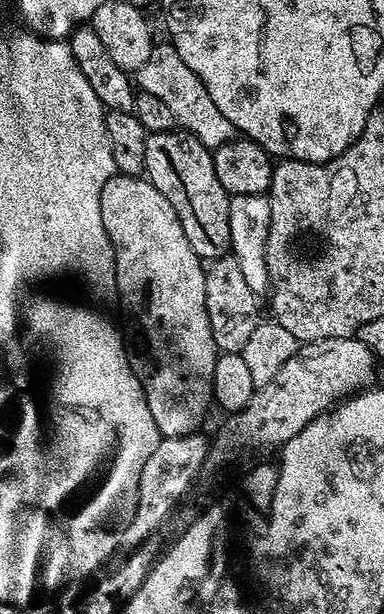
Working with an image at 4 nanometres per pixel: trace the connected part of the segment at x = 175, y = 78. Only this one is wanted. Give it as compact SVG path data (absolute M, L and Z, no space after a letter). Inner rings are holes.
M171 44L153 45L150 60L146 60L146 64L135 71L134 82L140 90L150 92L158 96L158 100L164 101L170 112L174 112L177 123L189 134L198 136L198 140L202 140L202 144L206 144L209 150L217 150L222 144L237 137L237 130L230 124L230 120L226 120L226 116L222 116L222 112L218 112L218 107L214 105L214 100L210 100L210 92L206 92L202 80L198 80L198 76L194 76L194 72L190 72L190 68L182 64L182 56L178 56Z

